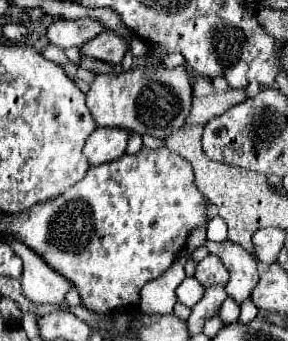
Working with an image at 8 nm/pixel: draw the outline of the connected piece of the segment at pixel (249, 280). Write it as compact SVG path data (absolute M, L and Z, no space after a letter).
M206 240L205 246L209 253L219 253L223 265L229 271L231 281L227 285L227 295L237 303L243 303L251 295L253 287L259 283L259 269L255 257L235 243L219 244Z

